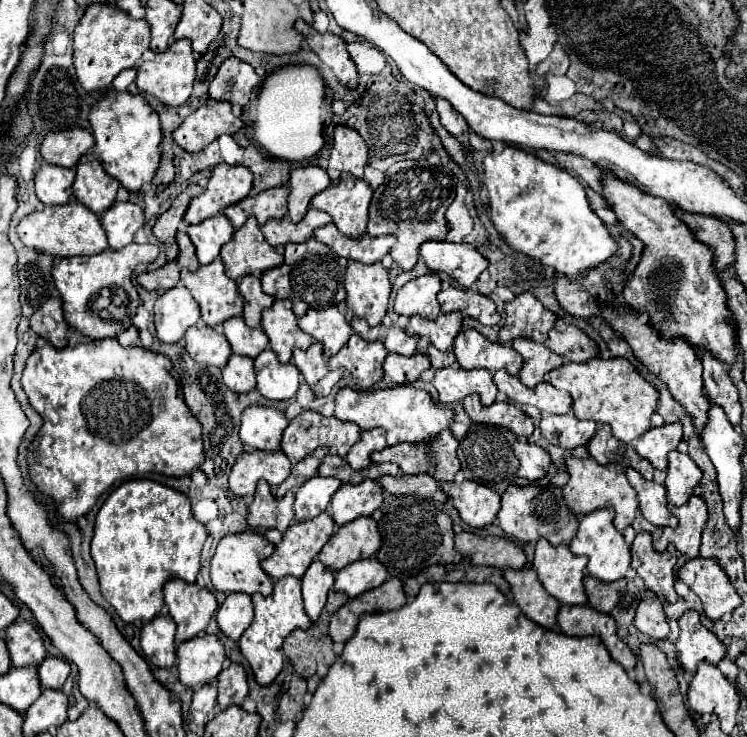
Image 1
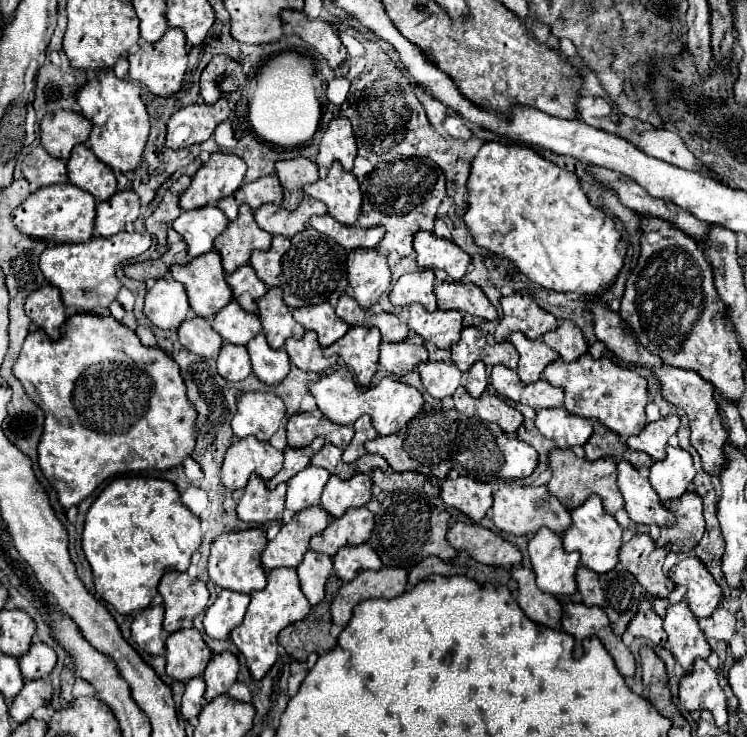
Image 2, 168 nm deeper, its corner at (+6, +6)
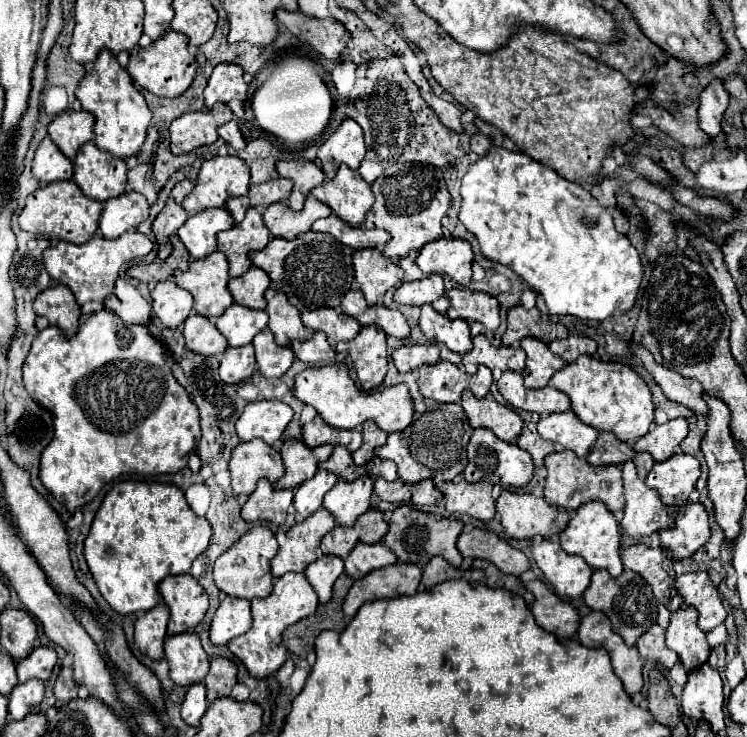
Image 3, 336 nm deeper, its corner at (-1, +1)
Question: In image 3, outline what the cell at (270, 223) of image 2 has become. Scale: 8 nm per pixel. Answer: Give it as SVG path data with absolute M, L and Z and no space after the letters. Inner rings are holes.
M307 197L301 211L291 211L285 203L273 203L263 211L263 221L273 237L293 240L299 233L311 231L311 225L319 217L329 217L331 209L317 201L315 197Z

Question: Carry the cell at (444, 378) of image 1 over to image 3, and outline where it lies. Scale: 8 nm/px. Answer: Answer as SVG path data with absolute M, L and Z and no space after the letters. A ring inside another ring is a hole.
M447 361L423 365L419 369L417 381L421 395L439 403L459 403L459 397L465 389L481 399L489 393L489 387L493 383L491 371L487 367L479 367L475 375L467 375L457 365Z

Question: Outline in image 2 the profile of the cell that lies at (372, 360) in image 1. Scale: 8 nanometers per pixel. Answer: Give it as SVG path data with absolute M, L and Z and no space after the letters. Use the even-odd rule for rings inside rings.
M352 326L344 338L340 338L334 346L323 349L325 357L332 356L335 352L346 362L350 370L358 376L362 386L368 386L372 376L378 368L378 348L382 336L378 328L370 326Z

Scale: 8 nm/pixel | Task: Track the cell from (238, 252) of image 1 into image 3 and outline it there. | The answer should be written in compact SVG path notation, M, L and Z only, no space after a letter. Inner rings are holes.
M249 209L245 219L229 231L217 235L217 249L227 255L229 277L239 277L251 267L249 251L261 251L271 241L271 233L263 223L259 209Z

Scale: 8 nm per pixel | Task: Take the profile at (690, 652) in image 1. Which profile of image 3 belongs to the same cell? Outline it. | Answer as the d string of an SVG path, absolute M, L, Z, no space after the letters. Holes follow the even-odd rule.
M695 607L679 609L671 615L671 623L667 627L667 647L679 655L687 671L697 671L707 663L711 653L707 637L697 625L697 615Z

